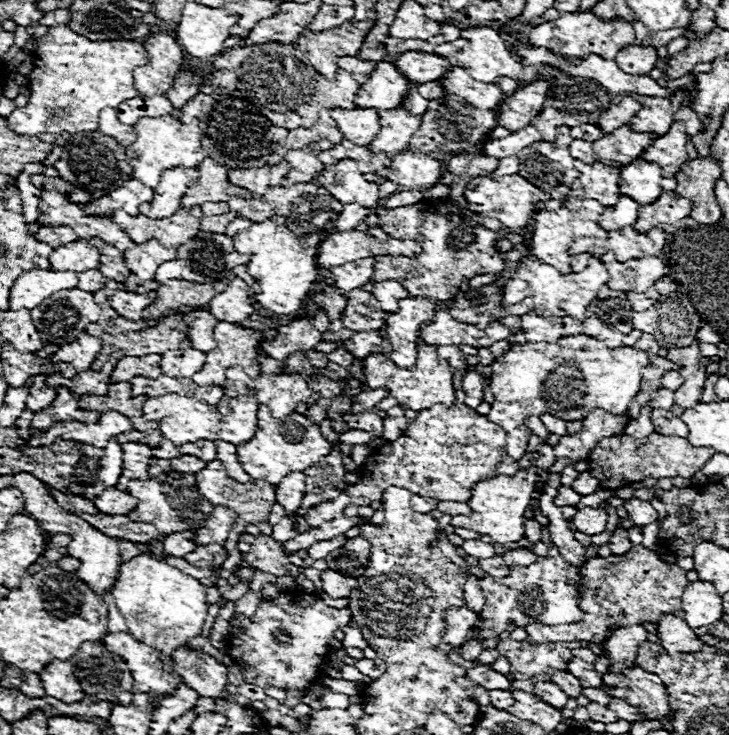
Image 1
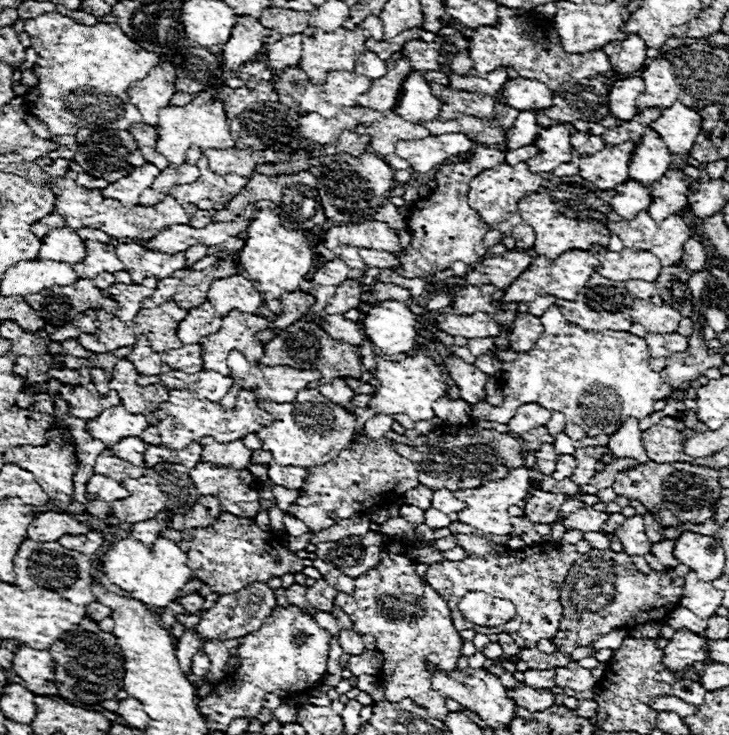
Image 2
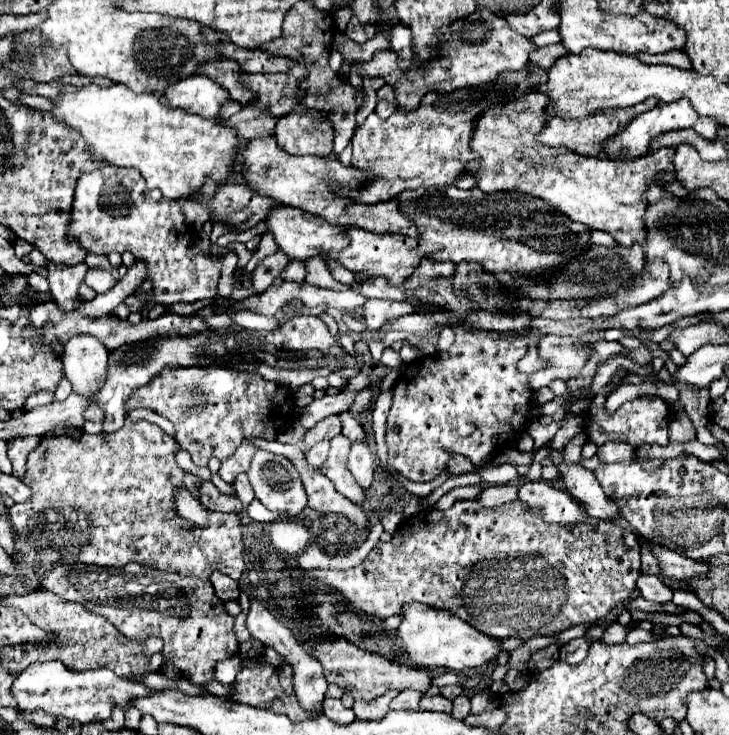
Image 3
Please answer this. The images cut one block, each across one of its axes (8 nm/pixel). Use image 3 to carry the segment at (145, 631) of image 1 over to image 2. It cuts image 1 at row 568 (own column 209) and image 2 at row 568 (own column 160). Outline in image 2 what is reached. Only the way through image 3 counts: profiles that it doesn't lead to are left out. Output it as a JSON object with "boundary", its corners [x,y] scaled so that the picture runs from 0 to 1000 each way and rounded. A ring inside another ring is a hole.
{"boundary":[[[170,732],[154,740],[148,751],[140,756],[140,773],[148,789],[167,803],[178,805],[184,814],[195,816],[211,827],[228,827],[233,819],[244,819],[247,803],[263,789],[263,773],[258,770],[258,756],[239,737],[228,732],[217,732],[209,746],[198,743],[184,732]]]}

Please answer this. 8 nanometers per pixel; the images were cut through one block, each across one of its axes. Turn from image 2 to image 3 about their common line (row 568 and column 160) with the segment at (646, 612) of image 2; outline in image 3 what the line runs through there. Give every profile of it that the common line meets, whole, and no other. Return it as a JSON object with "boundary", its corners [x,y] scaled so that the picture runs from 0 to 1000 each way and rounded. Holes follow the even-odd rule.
{"boundary":[[[173,767],[167,773],[140,773],[140,770],[80,770],[77,776],[60,781],[60,800],[85,811],[93,819],[112,822],[126,835],[143,838],[156,849],[165,863],[178,871],[198,873],[203,865],[219,865],[225,871],[222,893],[233,901],[252,922],[263,931],[285,931],[294,925],[294,909],[302,898],[321,895],[326,890],[326,868],[321,860],[321,841],[310,833],[307,822],[296,814],[288,789],[247,784],[244,778],[214,776],[195,767]]]}

